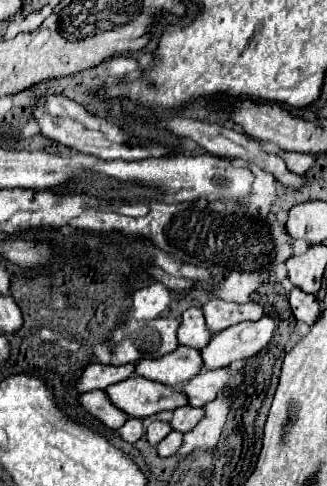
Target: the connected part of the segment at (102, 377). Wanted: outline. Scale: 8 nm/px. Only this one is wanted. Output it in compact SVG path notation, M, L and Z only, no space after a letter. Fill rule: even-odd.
M89 364L79 380L75 382L77 392L89 392L89 390L105 390L109 384L121 382L133 374L133 364L123 366L103 366L103 364Z

